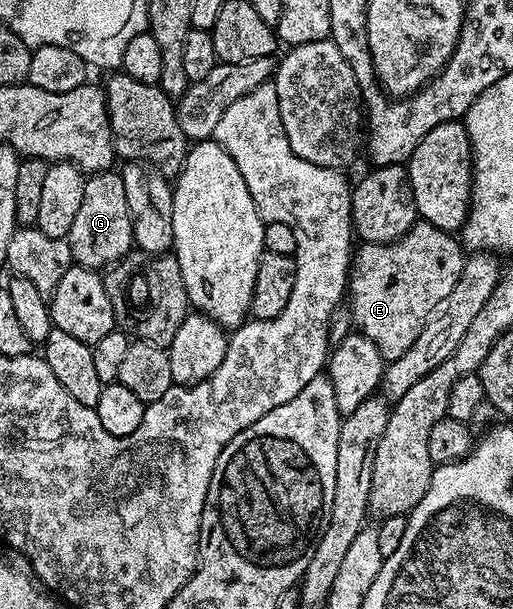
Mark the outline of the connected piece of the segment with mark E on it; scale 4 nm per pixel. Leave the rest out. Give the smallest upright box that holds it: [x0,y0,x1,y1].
[349,219,465,362]

